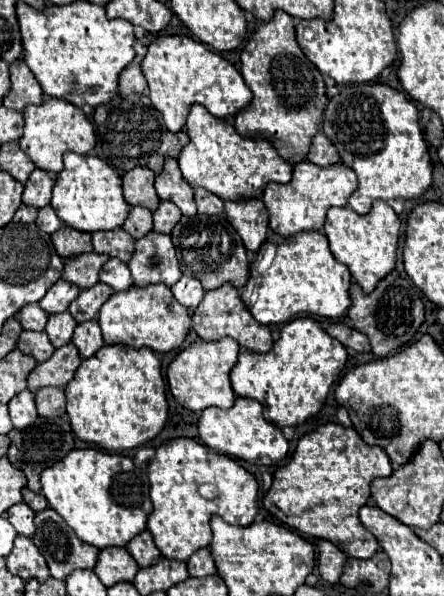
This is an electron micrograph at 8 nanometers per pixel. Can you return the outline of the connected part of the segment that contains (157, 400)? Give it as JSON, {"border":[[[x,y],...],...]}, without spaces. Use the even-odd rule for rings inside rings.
{"border":[[[101,347],[93,357],[83,359],[81,369],[77,369],[77,375],[65,387],[65,395],[73,433],[81,441],[105,451],[125,451],[145,445],[161,433],[169,415],[161,363],[147,347]]]}

